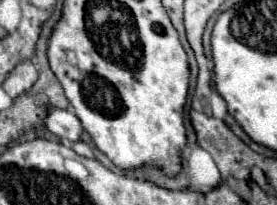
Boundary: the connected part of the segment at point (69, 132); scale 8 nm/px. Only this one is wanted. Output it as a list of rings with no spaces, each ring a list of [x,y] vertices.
[[[52,109],[50,115],[46,117],[46,127],[60,139],[66,139],[72,143],[80,141],[84,135],[80,119],[66,109]]]

